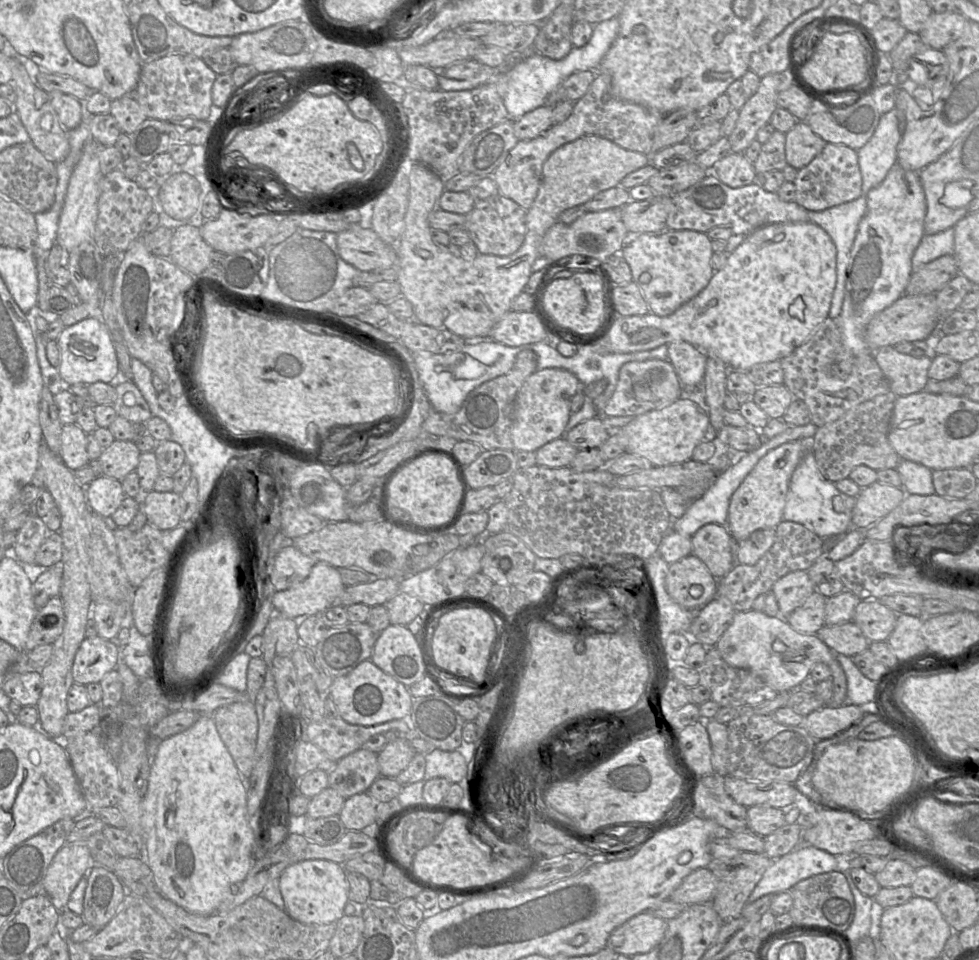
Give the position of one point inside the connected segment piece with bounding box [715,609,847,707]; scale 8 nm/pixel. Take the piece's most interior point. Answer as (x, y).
(769, 647)

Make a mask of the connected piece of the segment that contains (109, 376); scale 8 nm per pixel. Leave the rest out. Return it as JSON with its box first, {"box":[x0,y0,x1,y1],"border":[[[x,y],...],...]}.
{"box":[56,315,120,385],"border":[[[98,315],[66,326],[56,340],[60,349],[59,374],[66,385],[94,383],[97,381],[116,383],[120,377],[120,368],[110,331]]]}

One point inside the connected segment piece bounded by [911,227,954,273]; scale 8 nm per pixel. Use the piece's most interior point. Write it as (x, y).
(931, 246)

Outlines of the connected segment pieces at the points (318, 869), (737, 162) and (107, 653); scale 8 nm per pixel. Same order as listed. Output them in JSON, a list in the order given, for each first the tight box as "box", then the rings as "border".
[{"box":[279,860,349,925],"border":[[[303,860],[288,866],[279,877],[285,911],[303,924],[324,925],[336,923],[344,915],[349,899],[346,870],[342,864],[325,860]]]},{"box":[712,152,756,188],"border":[[[730,152],[715,163],[712,173],[731,188],[746,186],[756,180],[754,166],[743,153]]]},{"box":[72,636,120,683],"border":[[[100,636],[86,638],[76,652],[72,676],[74,683],[100,683],[103,677],[116,669],[120,647],[113,640]]]}]

